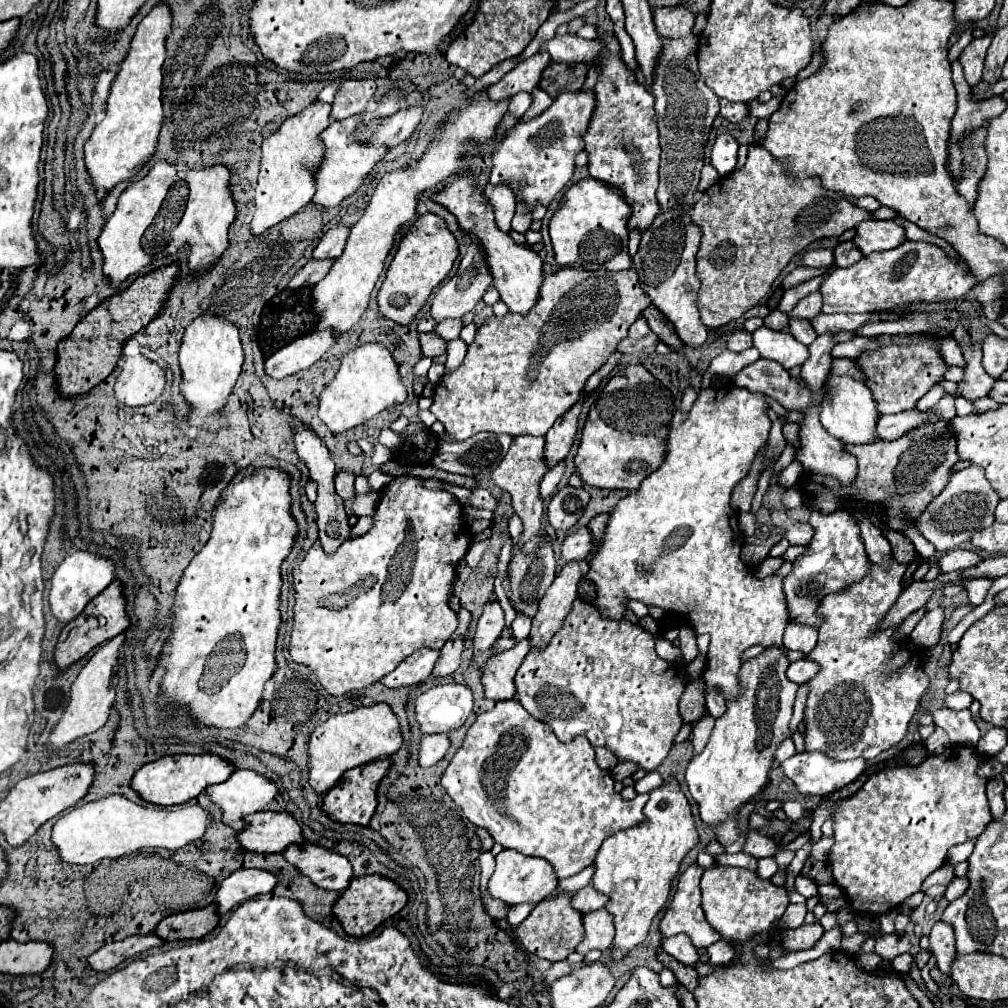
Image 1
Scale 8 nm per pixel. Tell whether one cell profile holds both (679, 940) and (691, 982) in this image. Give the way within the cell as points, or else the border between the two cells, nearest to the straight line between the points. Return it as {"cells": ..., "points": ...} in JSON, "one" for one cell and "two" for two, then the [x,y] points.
{"cells":"two","points":[[661,946],[663,952],[666,952],[668,955],[671,955],[674,959],[676,959],[676,961],[679,961],[683,966],[695,967]]}

